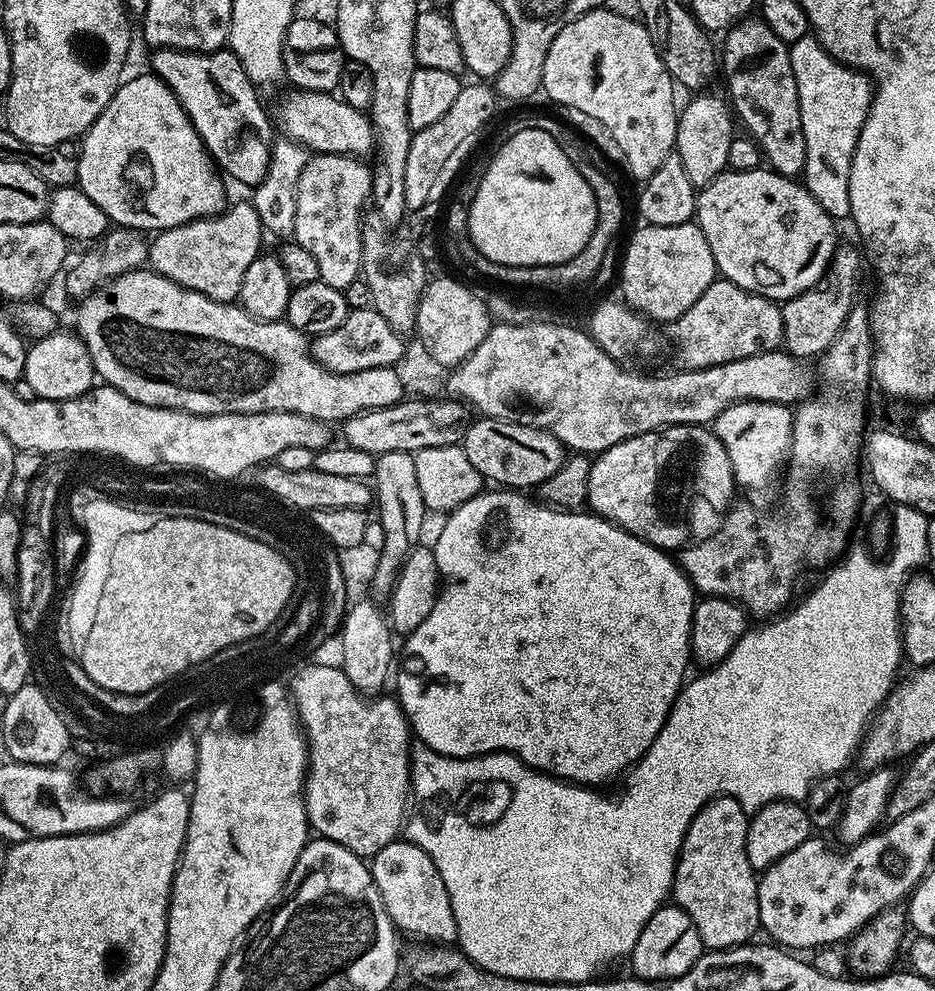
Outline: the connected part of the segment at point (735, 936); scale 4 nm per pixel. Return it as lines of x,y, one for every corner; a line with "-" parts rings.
716,796
690,822
682,842
670,896
675,907
690,914
708,950
749,943
760,928
758,876
746,854
749,819
749,813
734,798

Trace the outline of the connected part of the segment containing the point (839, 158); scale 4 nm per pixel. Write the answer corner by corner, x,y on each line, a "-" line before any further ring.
815,35
803,36
790,45
788,53
794,66
794,82
798,82
798,106
802,134
806,138
802,183
826,214
837,221
847,221
852,214
848,193
852,155
872,105
874,85
864,73
836,60
818,43

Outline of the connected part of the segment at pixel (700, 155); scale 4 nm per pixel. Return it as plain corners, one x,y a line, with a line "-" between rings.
696,94
688,105
683,105
682,111
679,113
676,121
676,147
674,151
682,158
682,166
689,176
690,182
696,189
707,186
710,182
714,182
714,178
718,178
721,172
728,168
728,159
730,158
730,142
734,138
732,132
732,120
734,124
734,112
730,107
729,101
723,95
720,96
700,96
704,94

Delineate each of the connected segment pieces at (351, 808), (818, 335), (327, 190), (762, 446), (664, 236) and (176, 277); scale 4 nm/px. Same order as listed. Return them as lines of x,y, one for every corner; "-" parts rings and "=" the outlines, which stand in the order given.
311,662
305,663
305,668
293,678
290,683
290,695
294,701
294,707
300,717
302,731
308,741
308,770
304,778
304,805
308,811
308,827
317,837
338,842
338,846
346,846
354,854
371,858
382,850
382,846
390,846
401,835
406,824
406,817
410,812
410,793
412,791
412,749
414,747
414,733
409,725
404,711
400,708
399,699
392,694
380,694
375,698
369,698
356,688
346,678
343,668
318,666
=
841,243
837,247
832,261
828,263
826,282
783,301
780,310
784,331
782,348
788,355
803,360
818,358
828,349
830,342
838,338
838,330
842,330
853,304
858,300
856,287
860,284
860,276
856,271
860,268
860,260
862,264
862,252
853,244
=
322,152
313,155
308,165
302,170
296,187
294,202
294,240
301,244
318,266
320,280
326,286
343,290
350,282
362,276
362,221
364,204
369,203
372,195
372,169
363,159
354,156
343,156
333,152
=
743,400
731,404
714,422
716,437
726,446
726,454
730,454
730,466
734,470
734,478
741,489
748,491
747,499
758,506
770,506
777,501
782,488
782,473
788,463
792,451
792,417
793,409
786,404
771,404
761,400
=
694,222
678,226
640,226
629,238
628,249
622,252
619,272
619,295
623,303
653,322
671,322
686,314
718,276
714,254
710,254
710,246
=
250,202
229,203
217,216
191,220
182,226
164,228
151,237
147,267
170,278
178,286
206,294
214,302
231,304
242,290
242,277
250,262
261,255
260,236
265,235
258,218
258,210

